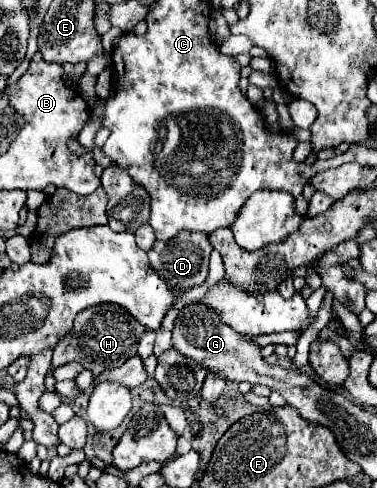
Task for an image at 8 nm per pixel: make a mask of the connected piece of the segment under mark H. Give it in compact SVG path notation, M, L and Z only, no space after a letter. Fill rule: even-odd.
M100 303L86 307L78 313L76 325L72 329L72 335L76 337L64 337L60 345L56 345L54 355L52 355L52 365L50 371L58 369L60 365L66 365L70 361L82 363L86 369L90 369L96 375L100 375L106 369L120 367L124 361L134 357L138 353L138 341L144 335L144 325L136 321L124 307L112 305L112 303Z

